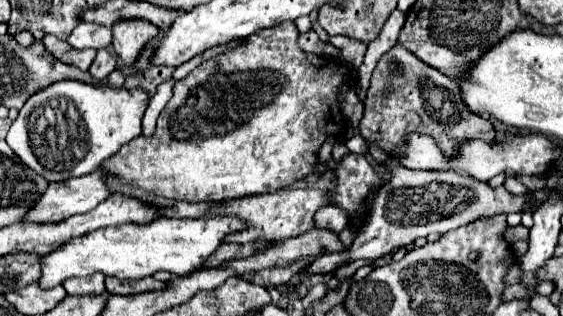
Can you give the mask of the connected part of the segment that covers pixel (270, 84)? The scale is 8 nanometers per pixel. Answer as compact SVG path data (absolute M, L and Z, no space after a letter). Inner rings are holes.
M288 21L258 31L246 37L242 45L202 61L182 81L174 83L174 95L158 117L156 133L152 137L140 135L130 141L100 167L106 175L114 175L126 185L188 203L218 203L248 195L264 195L306 177L314 169L318 149L326 137L340 135L344 129L338 89L350 81L350 69L338 61L302 51L296 39L298 29L294 21Z

